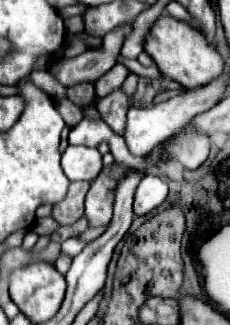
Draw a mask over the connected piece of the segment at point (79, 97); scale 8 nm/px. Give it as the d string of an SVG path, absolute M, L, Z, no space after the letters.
M77 84L77 86L71 86L71 88L67 88L67 98L71 100L71 102L75 102L77 106L81 106L81 108L85 108L85 106L89 106L91 102L93 102L93 98L95 98L95 88L93 88L93 84Z

